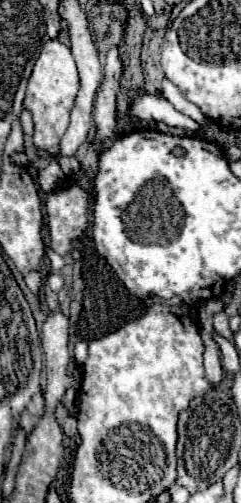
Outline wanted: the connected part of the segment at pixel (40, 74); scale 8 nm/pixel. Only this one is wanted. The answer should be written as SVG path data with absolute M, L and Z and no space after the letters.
M49 40L41 48L41 54L35 62L35 68L27 84L27 96L23 100L23 108L27 108L33 116L33 124L35 124L33 142L37 148L47 150L49 154L59 152L59 140L63 138L69 126L69 112L75 106L77 92L79 92L79 74L69 46L61 44L59 40Z

